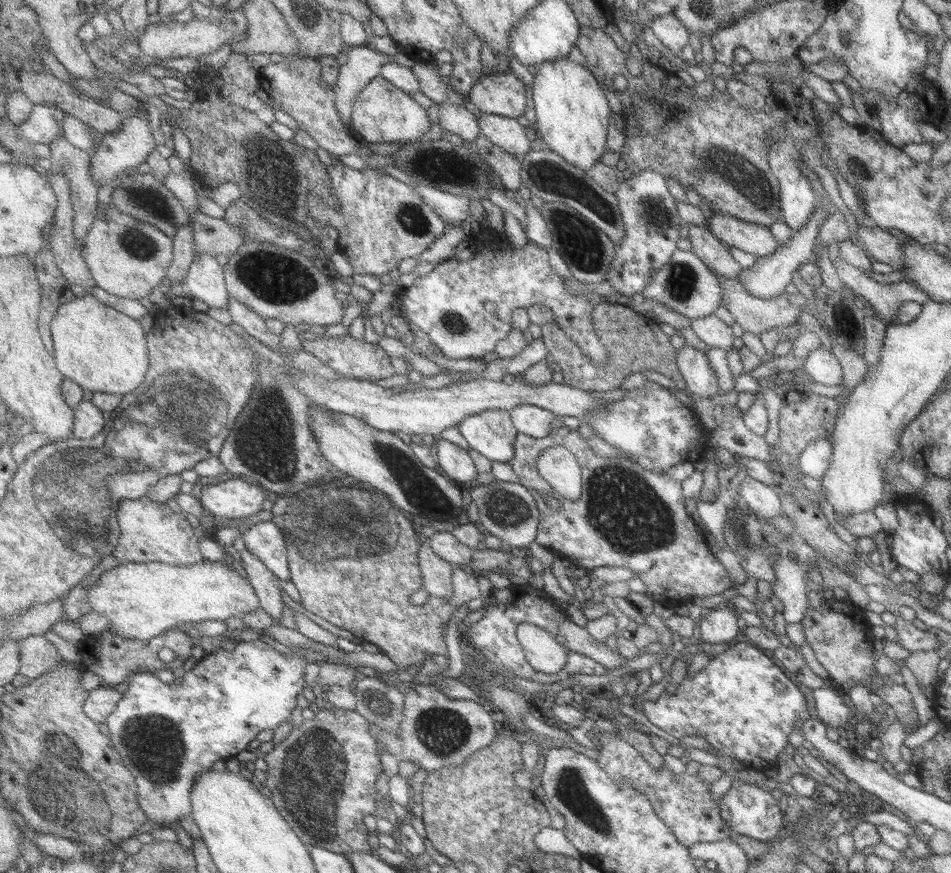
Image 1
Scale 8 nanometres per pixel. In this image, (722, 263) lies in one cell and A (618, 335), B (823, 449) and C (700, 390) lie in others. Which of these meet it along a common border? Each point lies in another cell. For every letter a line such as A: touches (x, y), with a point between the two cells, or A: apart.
A: apart
B: apart
C: apart

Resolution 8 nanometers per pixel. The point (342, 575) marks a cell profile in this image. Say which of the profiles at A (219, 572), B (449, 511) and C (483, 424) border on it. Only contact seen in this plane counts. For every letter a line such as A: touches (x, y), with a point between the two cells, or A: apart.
A: apart
B: touches (378, 491)
C: apart

